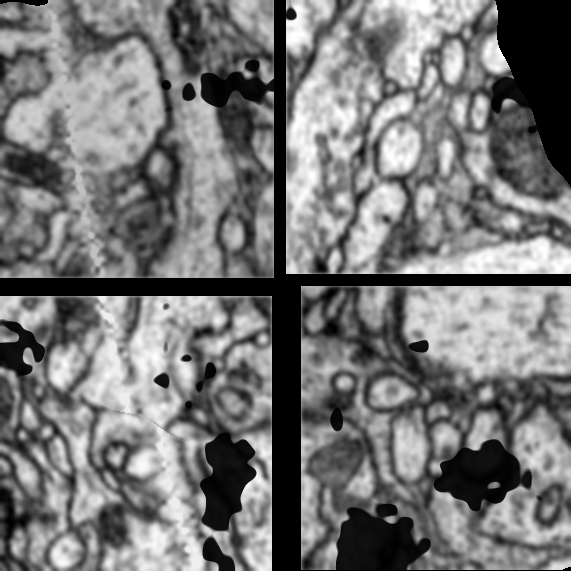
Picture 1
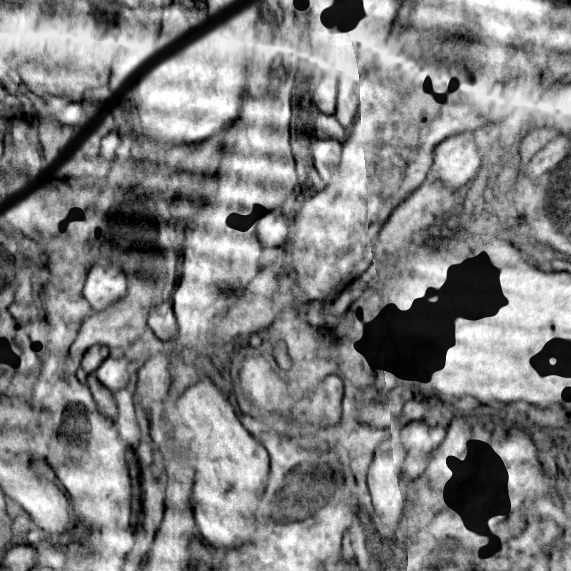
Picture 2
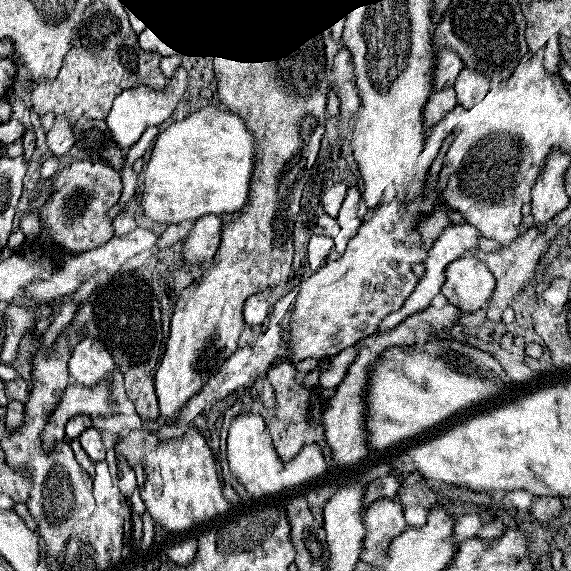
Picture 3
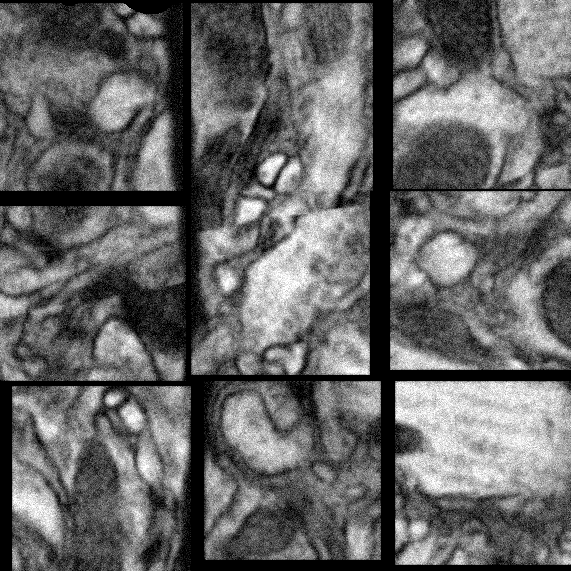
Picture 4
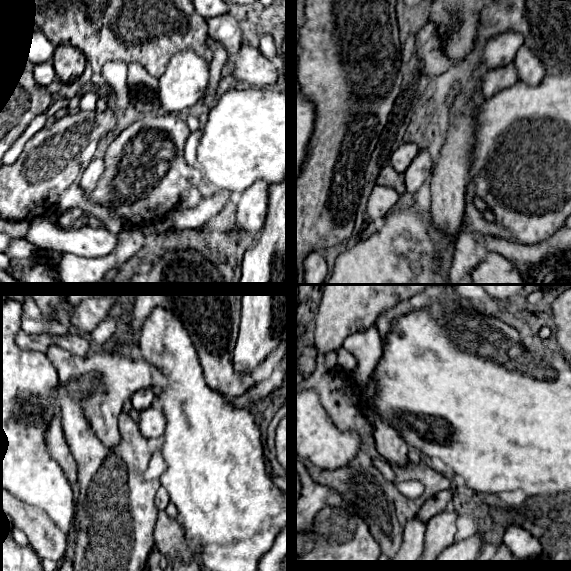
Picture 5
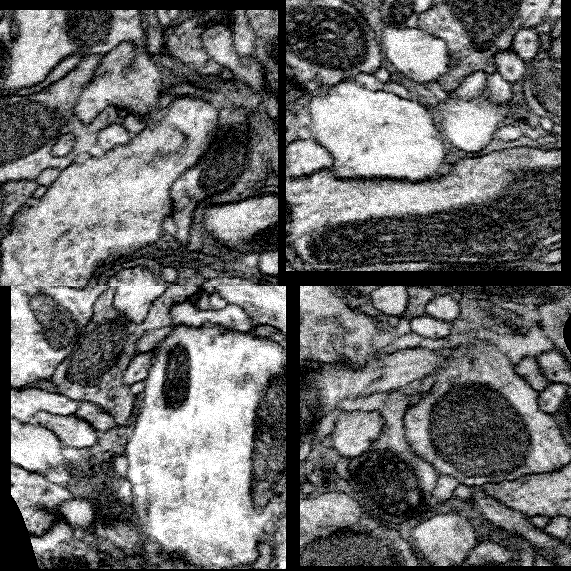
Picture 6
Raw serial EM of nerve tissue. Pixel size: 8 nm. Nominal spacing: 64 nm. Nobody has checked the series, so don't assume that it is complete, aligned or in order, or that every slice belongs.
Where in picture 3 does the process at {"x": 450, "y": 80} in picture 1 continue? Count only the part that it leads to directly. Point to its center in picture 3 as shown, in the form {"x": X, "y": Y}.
{"x": 548, "y": 197}

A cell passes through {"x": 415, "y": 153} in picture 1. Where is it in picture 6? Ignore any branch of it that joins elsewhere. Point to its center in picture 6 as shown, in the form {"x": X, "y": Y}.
{"x": 354, "y": 432}

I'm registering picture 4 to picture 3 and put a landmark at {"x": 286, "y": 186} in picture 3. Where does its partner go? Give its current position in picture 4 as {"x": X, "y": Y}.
{"x": 216, "y": 162}

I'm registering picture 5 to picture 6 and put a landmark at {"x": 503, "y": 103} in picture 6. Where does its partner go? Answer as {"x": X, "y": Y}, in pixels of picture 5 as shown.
{"x": 234, "y": 26}

